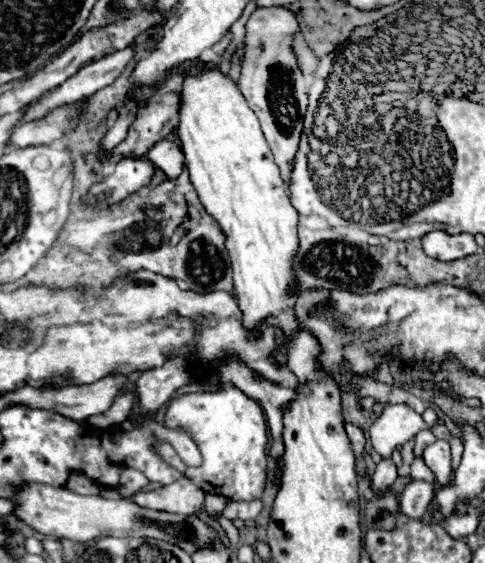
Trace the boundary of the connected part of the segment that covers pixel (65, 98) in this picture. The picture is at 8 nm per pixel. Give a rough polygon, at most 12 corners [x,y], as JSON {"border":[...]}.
{"border":[[134,50],[94,60],[24,110],[22,122],[76,104],[112,84]]}

